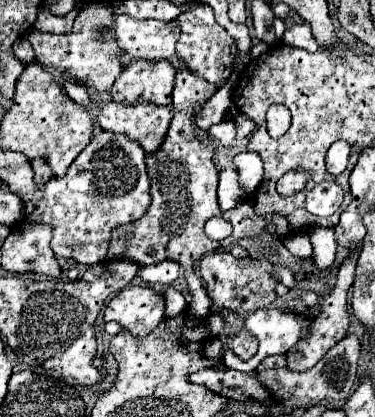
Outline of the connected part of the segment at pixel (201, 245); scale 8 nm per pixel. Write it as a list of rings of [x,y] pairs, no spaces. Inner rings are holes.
[[[181,70],[177,72],[177,78],[175,78],[175,90],[173,90],[173,120],[169,124],[169,130],[165,134],[165,140],[163,144],[159,146],[159,152],[155,154],[149,154],[145,158],[145,164],[147,164],[147,174],[151,178],[151,206],[147,208],[147,214],[135,222],[129,222],[125,226],[119,226],[119,232],[113,232],[115,238],[111,238],[111,244],[109,244],[109,254],[107,258],[127,258],[127,260],[133,260],[137,264],[153,264],[153,262],[159,262],[163,258],[171,258],[179,264],[185,266],[187,272],[193,272],[193,262],[199,260],[203,254],[209,254],[209,252],[215,252],[217,248],[221,246],[229,246],[231,242],[235,240],[241,240],[241,238],[247,238],[247,236],[259,236],[263,230],[265,230],[265,224],[267,222],[273,222],[277,226],[277,234],[283,236],[283,234],[289,234],[289,224],[287,224],[287,218],[283,214],[267,214],[265,218],[263,216],[257,216],[253,212],[253,206],[250,202],[245,201],[240,206],[231,209],[226,212],[219,212],[219,204],[217,204],[217,168],[213,164],[213,148],[211,148],[211,142],[209,142],[209,134],[205,130],[199,130],[199,126],[195,126],[193,118],[195,114],[199,112],[201,104],[205,104],[209,100],[209,96],[213,94],[213,88],[203,80],[203,78],[197,78],[193,76],[189,70]],[[213,216],[220,216],[227,219],[233,224],[233,234],[221,242],[215,242],[215,240],[209,240],[203,232],[203,226],[209,218]],[[131,232],[133,238],[129,242],[123,240],[123,236]]]

